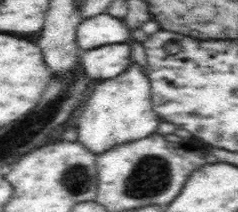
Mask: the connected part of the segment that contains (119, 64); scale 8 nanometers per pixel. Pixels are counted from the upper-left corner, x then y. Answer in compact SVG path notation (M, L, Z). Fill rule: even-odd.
M126 43L102 45L84 50L80 56L80 64L84 65L92 79L113 79L130 66L130 51L130 44Z

